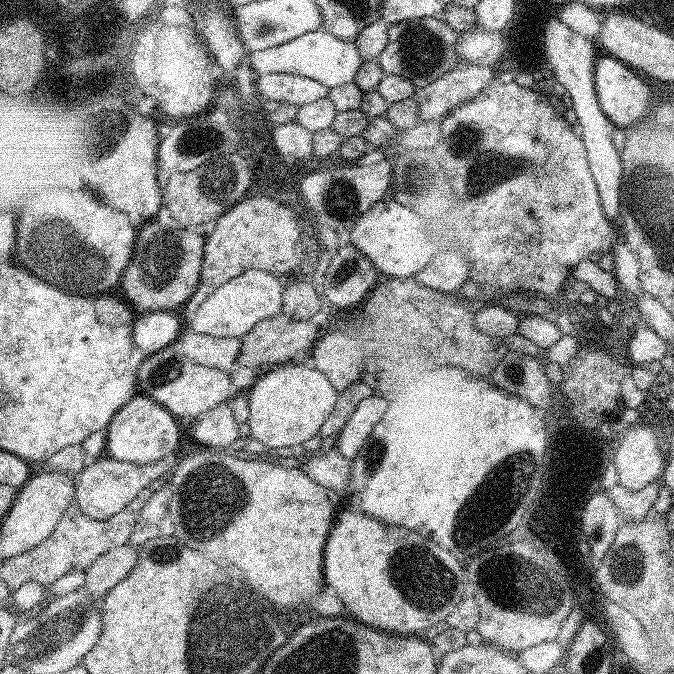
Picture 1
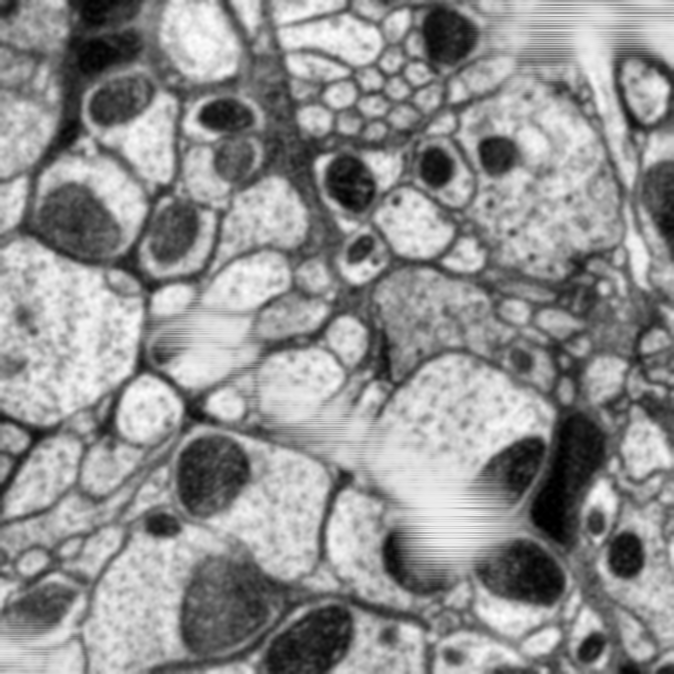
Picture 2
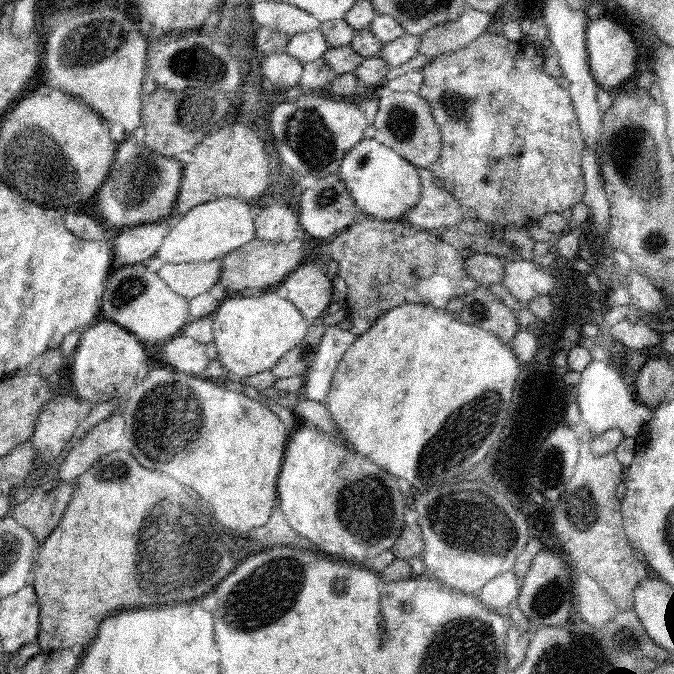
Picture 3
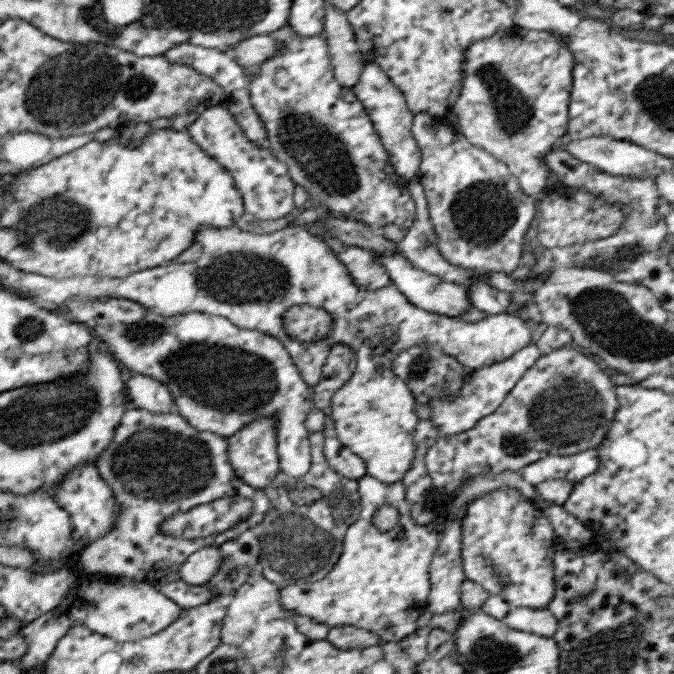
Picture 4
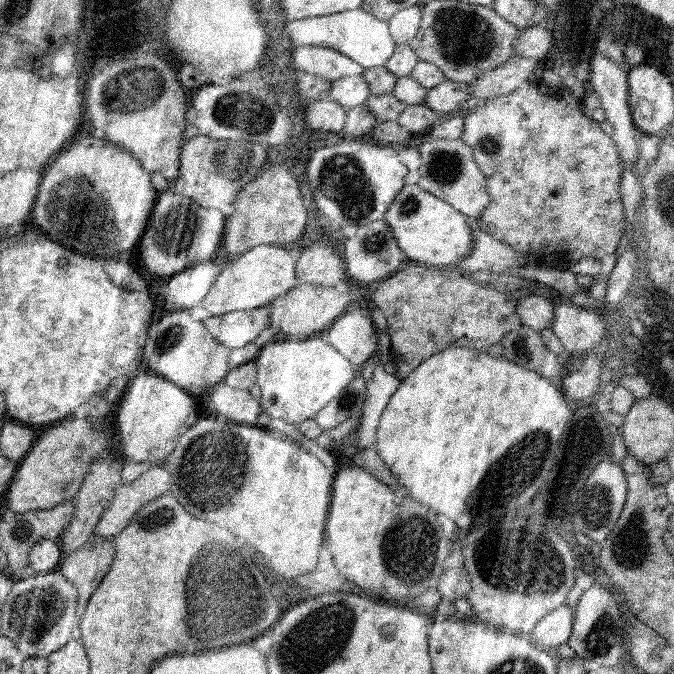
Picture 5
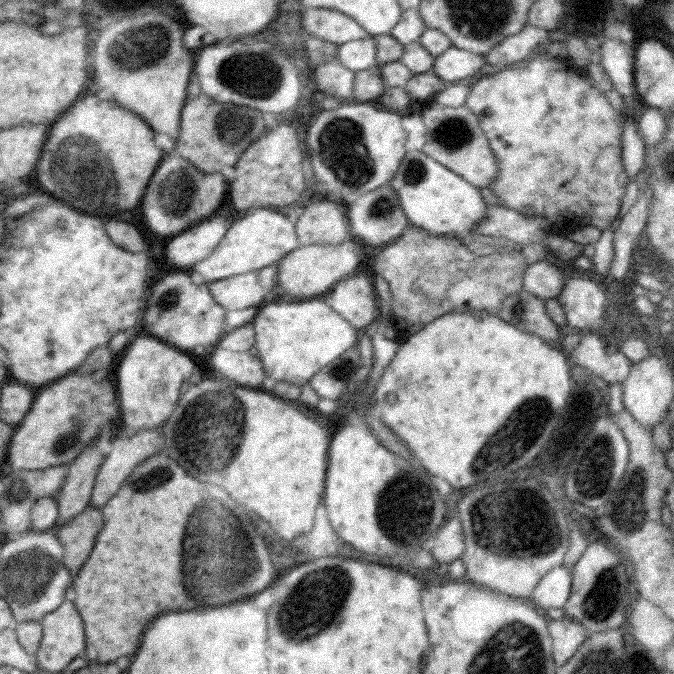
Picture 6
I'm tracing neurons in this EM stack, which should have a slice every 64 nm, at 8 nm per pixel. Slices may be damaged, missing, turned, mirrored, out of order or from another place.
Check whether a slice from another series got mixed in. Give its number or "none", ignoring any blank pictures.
4

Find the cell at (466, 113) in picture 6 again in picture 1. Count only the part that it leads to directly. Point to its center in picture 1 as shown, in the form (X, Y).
(420, 183)

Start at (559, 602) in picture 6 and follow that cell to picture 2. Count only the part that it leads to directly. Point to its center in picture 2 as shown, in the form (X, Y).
(540, 645)

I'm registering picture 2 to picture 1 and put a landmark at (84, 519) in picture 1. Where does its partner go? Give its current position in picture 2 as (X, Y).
(84, 490)

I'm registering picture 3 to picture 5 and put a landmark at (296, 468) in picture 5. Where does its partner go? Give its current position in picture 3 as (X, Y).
(251, 419)

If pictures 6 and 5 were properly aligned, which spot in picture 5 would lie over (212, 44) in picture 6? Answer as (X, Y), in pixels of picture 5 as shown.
(210, 81)

